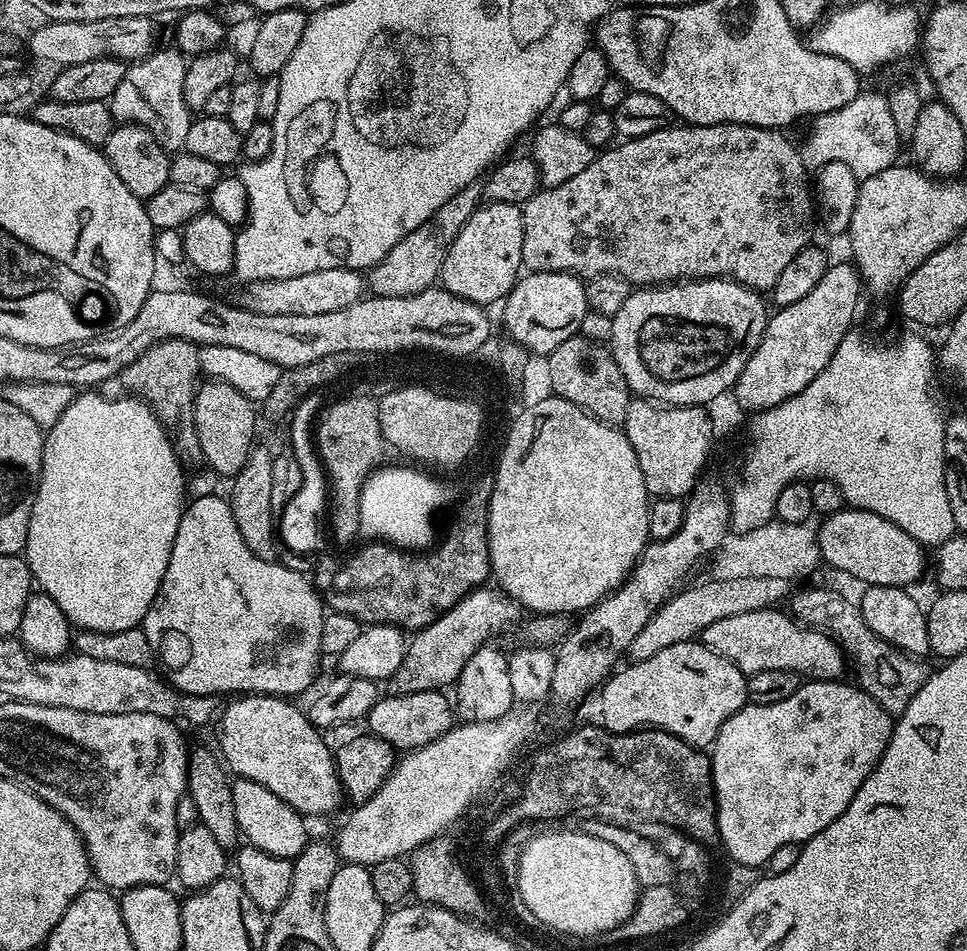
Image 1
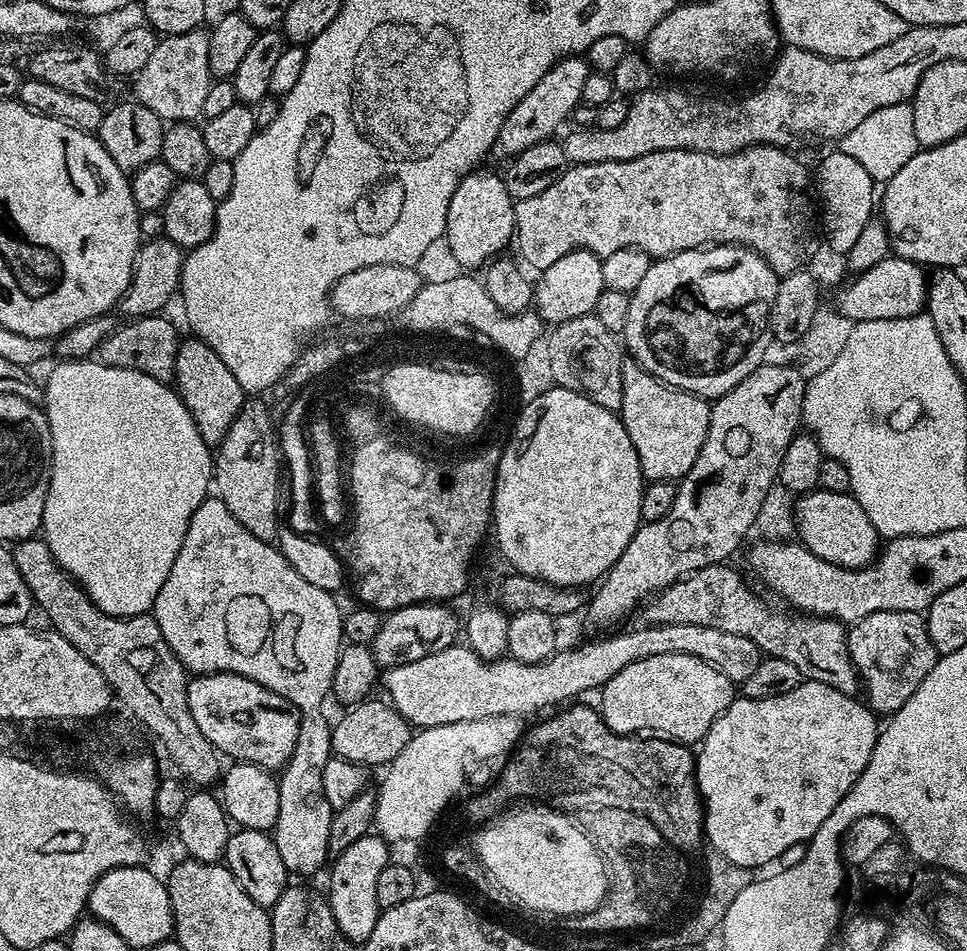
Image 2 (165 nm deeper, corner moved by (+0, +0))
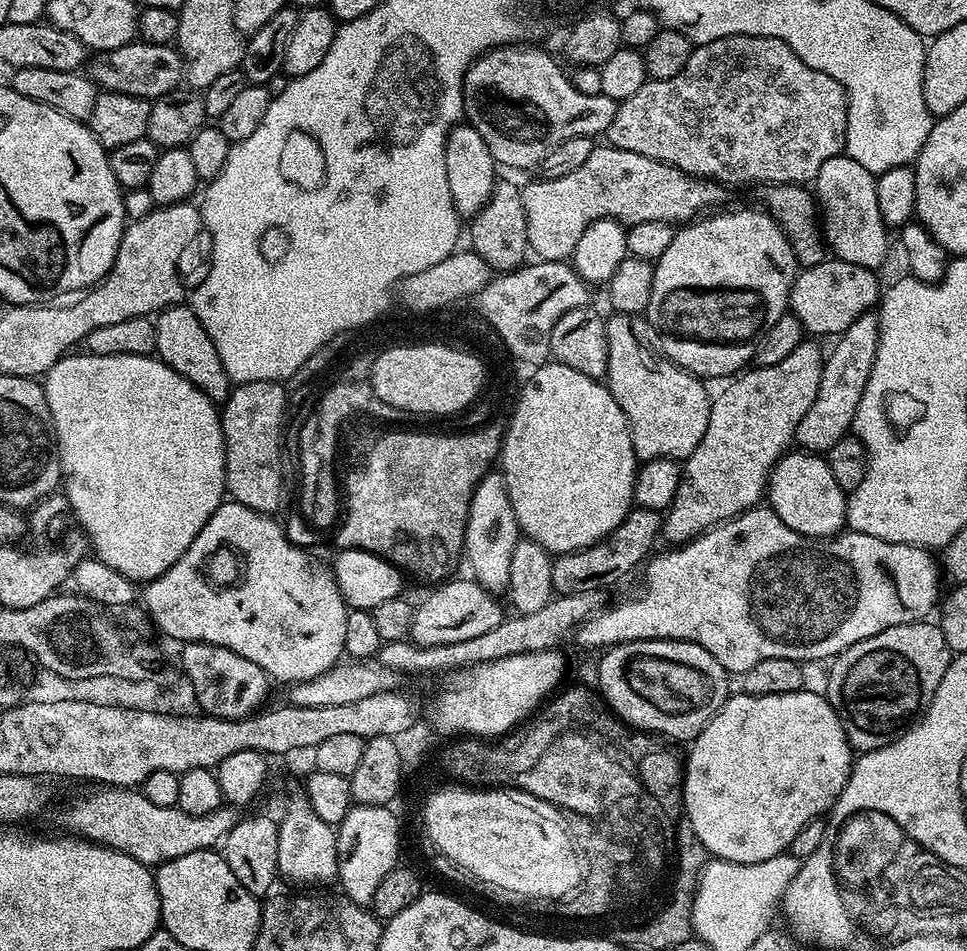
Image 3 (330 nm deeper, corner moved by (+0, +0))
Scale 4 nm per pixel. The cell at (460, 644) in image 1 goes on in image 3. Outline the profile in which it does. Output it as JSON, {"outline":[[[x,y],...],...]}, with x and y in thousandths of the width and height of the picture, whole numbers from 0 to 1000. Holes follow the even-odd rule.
{"outline":[[[655,533],[648,545],[627,567],[619,568],[618,571],[597,580],[578,581],[572,588],[572,624],[584,627],[585,625],[602,625],[606,620],[629,620],[632,614],[637,614],[644,606],[651,605],[658,596],[659,600],[671,588],[672,581],[679,575],[677,574],[678,567],[681,569],[684,564],[684,539]]]}

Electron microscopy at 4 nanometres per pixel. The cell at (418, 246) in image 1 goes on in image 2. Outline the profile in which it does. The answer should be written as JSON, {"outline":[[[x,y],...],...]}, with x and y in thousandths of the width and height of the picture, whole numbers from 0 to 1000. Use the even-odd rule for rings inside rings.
{"outline":[[[603,58],[587,59],[579,63],[568,76],[556,82],[556,87],[544,103],[540,103],[525,118],[525,123],[519,128],[515,137],[515,145],[511,149],[508,163],[528,166],[540,162],[540,158],[548,158],[548,154],[556,154],[556,149],[570,147],[575,138],[590,123],[594,115],[602,107],[602,90],[606,90],[609,78],[607,62]]]}

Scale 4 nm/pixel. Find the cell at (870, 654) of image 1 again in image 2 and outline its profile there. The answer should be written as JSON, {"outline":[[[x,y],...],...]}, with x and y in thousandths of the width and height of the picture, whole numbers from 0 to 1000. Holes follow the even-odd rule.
{"outline":[[[756,592],[735,593],[726,599],[716,601],[707,606],[701,612],[697,612],[692,618],[687,618],[678,624],[661,640],[661,655],[669,658],[672,656],[713,656],[714,658],[735,658],[737,662],[751,662],[751,667],[767,667],[769,671],[776,671],[783,682],[790,690],[800,692],[813,692],[813,696],[825,700],[828,712],[831,715],[850,717],[854,721],[862,721],[862,726],[871,726],[871,730],[885,732],[891,723],[889,708],[881,699],[881,693],[877,687],[877,671],[875,660],[868,652],[861,652],[859,648],[837,648],[824,646],[814,638],[801,639],[793,635],[763,603],[757,598]]]}

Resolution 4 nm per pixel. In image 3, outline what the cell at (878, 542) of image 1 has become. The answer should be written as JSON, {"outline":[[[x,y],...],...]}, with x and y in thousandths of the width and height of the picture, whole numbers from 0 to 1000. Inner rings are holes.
{"outline":[[[816,473],[802,485],[798,497],[794,499],[793,533],[797,534],[800,540],[805,540],[805,545],[809,545],[809,549],[813,549],[817,557],[830,564],[855,566],[874,558],[878,529],[878,523],[867,511],[867,507],[862,507],[862,498],[858,498],[858,490],[851,478],[830,473]]]}

